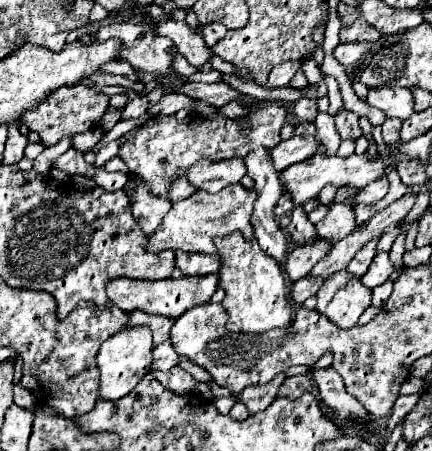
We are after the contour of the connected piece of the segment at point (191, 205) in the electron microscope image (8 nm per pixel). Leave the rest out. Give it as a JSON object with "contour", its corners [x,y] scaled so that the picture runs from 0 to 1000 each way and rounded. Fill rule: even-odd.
{"contour":[[[535,408],[530,417],[516,417],[502,430],[484,430],[484,426],[451,426],[447,435],[438,435],[433,443],[419,443],[410,452],[396,457],[396,466],[387,470],[387,479],[377,483],[377,492],[368,497],[363,514],[350,519],[350,528],[340,528],[340,559],[373,559],[373,554],[424,554],[424,559],[461,559],[461,563],[498,563],[498,541],[493,528],[498,523],[525,523],[544,510],[558,510],[558,519],[567,528],[581,528],[586,519],[586,501],[576,492],[581,470],[586,470],[586,448],[595,443],[590,421],[567,421],[558,408]]]}

